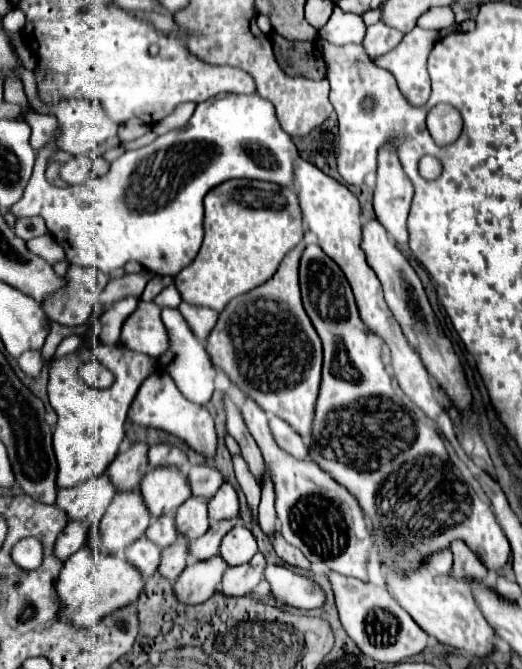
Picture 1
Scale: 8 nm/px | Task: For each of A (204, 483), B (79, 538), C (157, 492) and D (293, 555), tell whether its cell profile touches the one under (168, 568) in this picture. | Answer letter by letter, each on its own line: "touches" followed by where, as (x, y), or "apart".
A: apart
B: apart
C: apart
D: apart

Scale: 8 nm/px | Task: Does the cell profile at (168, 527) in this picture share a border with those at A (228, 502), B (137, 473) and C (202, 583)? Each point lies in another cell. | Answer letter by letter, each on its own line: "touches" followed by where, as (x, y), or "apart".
A: apart
B: apart
C: apart

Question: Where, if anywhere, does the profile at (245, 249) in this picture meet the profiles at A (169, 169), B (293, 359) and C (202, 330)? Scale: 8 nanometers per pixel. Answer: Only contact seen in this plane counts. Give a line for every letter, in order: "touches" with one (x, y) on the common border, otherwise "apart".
A: touches (204, 209)
B: touches (262, 283)
C: touches (201, 305)

